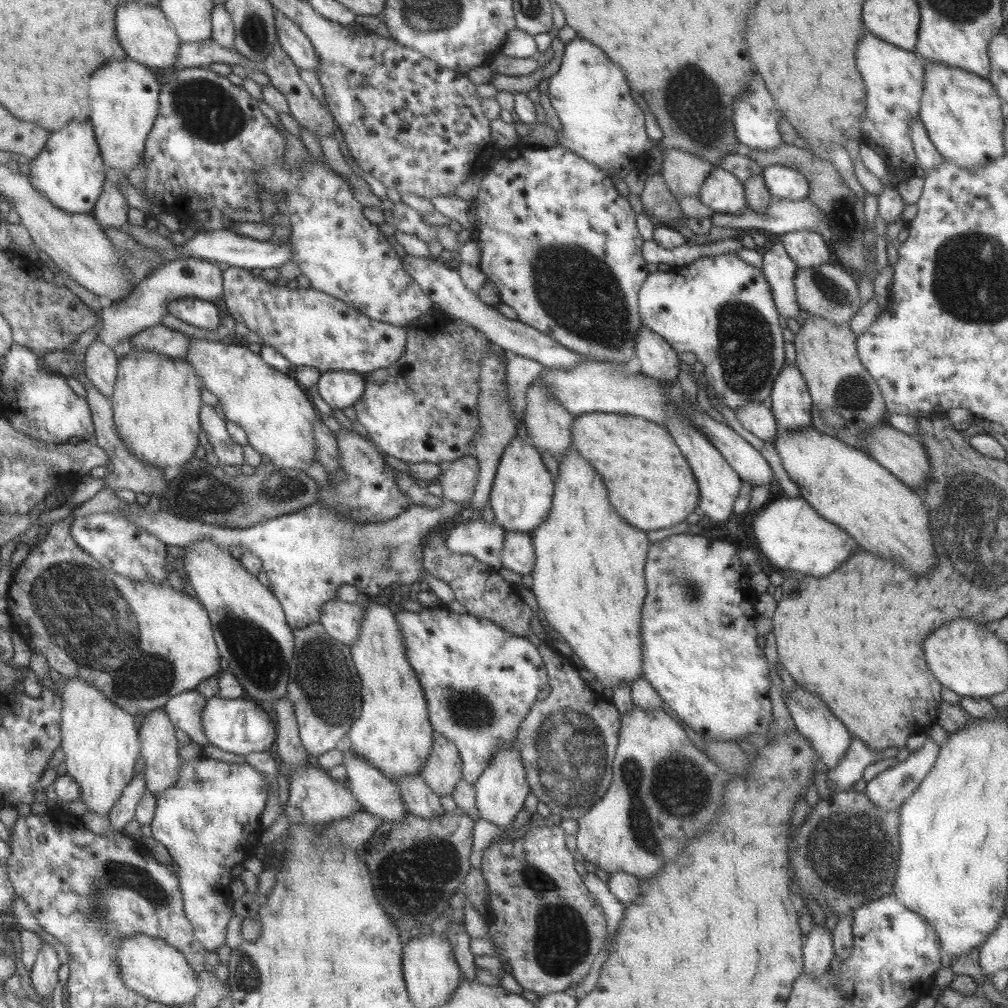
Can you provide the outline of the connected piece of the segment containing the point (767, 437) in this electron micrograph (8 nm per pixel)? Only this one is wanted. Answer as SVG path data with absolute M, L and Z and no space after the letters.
M750 402L735 410L739 424L763 442L773 442L776 437L777 425L773 413L766 402Z

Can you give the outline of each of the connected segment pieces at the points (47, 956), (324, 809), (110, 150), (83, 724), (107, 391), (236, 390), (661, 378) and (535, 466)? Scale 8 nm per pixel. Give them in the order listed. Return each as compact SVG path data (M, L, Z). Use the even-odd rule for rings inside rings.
M41 940L41 949L37 953L35 962L28 970L30 986L37 998L49 1001L53 986L58 983L57 970L59 970L59 965L55 951Z
M306 764L302 768L292 768L289 777L289 796L284 805L284 812L288 823L311 824L332 823L333 821L351 818L363 808L353 798L349 789L332 779L323 769L317 769Z
M124 57L110 60L89 78L89 120L104 168L128 173L142 158L147 133L159 108L158 76L158 71Z
M65 678L57 684L62 702L60 746L64 752L65 772L79 786L79 801L85 808L107 818L121 791L133 778L133 765L140 756L140 736L134 716L113 705L81 679Z
M93 340L86 348L82 368L86 379L105 397L113 394L118 360L115 353L100 340Z
M188 337L188 347L182 359L192 366L202 386L217 398L224 420L242 428L247 444L259 455L269 458L277 468L289 470L304 471L316 460L312 428L320 415L307 390L297 384L292 374L273 370L245 346L197 337Z
M643 324L636 336L634 355L644 376L666 384L674 384L678 380L678 353Z
M521 432L513 436L499 458L488 502L492 508L494 523L506 532L522 532L529 535L549 514L554 480L541 459Z

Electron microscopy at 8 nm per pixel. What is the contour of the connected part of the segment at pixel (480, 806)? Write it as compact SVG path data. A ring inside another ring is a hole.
M503 746L493 755L492 760L489 761L489 764L472 785L475 794L475 806L480 818L488 820L499 830L508 830L512 826L515 814L519 812L527 793L530 792L520 752L515 748L504 748Z

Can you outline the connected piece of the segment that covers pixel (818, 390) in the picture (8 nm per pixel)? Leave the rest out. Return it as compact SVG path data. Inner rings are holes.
M808 315L806 322L799 321L799 330L794 336L793 344L795 365L811 397L810 426L839 439L851 448L866 452L860 439L862 432L870 426L886 423L888 412L877 383L860 363L856 351L856 335L847 326L835 326L821 317ZM825 408L841 416L837 426L827 424L819 415Z

